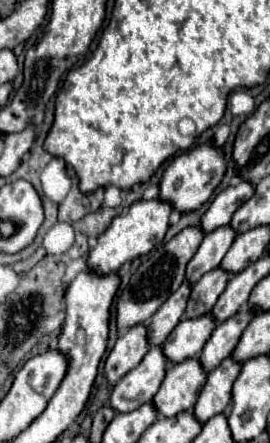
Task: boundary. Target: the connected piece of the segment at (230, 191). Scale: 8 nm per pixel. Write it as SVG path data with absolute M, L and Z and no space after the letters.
M242 180L238 186L228 186L224 188L212 202L212 206L208 208L208 212L204 214L200 226L204 232L212 232L220 226L226 226L226 222L230 222L230 214L234 214L234 210L238 210L238 206L242 206L242 202L246 202L246 198L250 198L250 194L254 194L254 184Z

